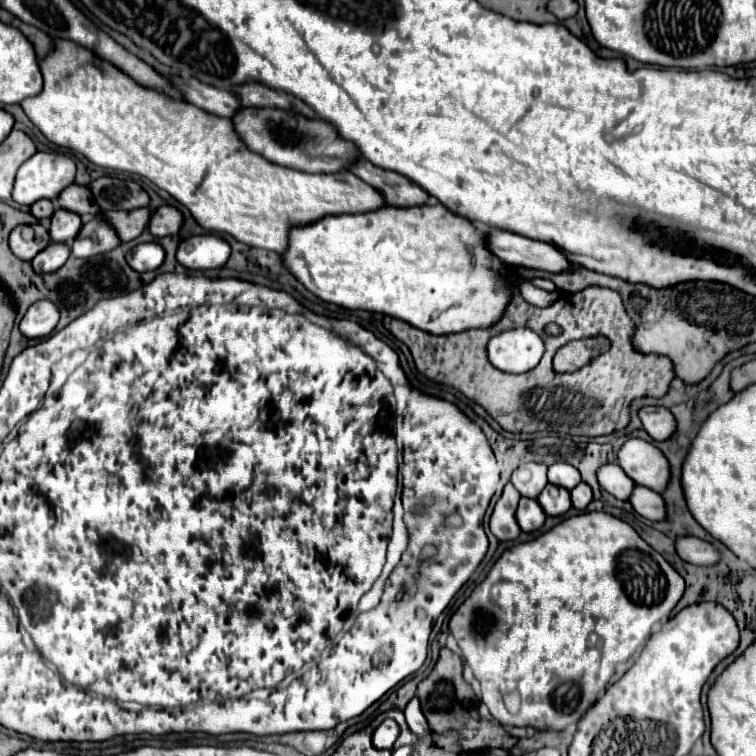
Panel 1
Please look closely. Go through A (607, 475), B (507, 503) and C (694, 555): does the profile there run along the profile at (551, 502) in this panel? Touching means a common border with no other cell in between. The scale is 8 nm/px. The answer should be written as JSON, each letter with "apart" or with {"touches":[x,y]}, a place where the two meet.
{"A":"apart","B":"apart","C":"apart"}

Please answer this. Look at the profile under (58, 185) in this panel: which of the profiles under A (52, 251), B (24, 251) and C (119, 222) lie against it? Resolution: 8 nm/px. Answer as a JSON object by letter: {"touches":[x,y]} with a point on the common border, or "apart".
{"A":"apart","B":"apart","C":"apart"}

